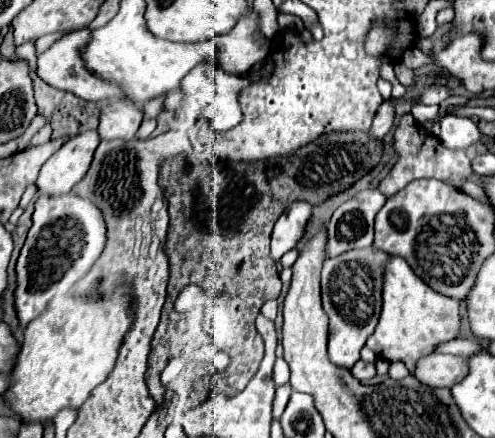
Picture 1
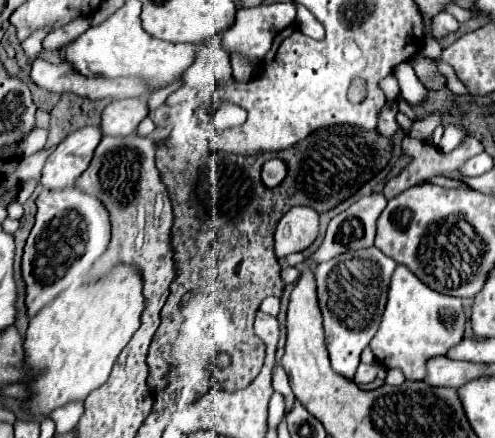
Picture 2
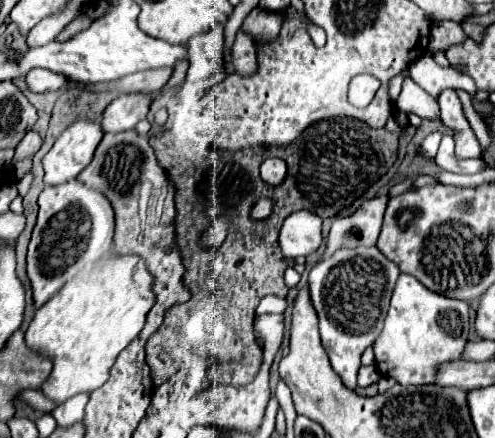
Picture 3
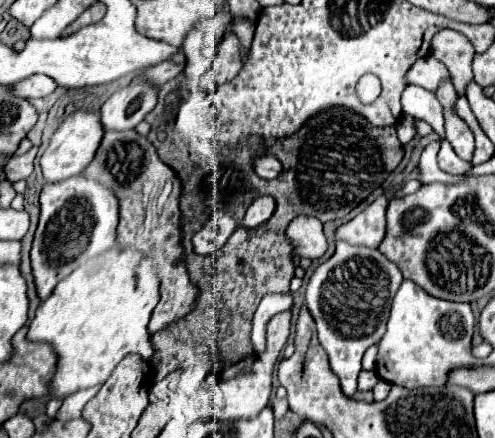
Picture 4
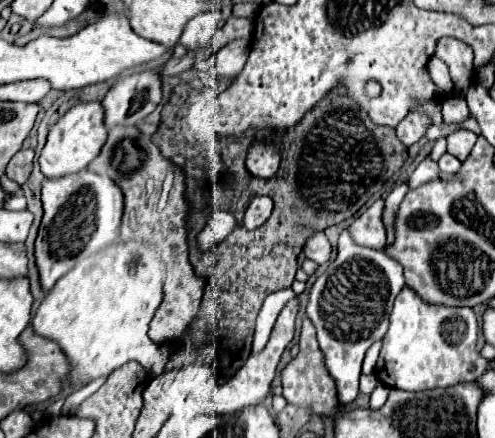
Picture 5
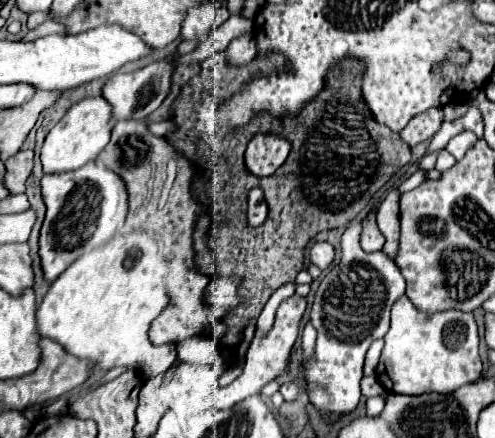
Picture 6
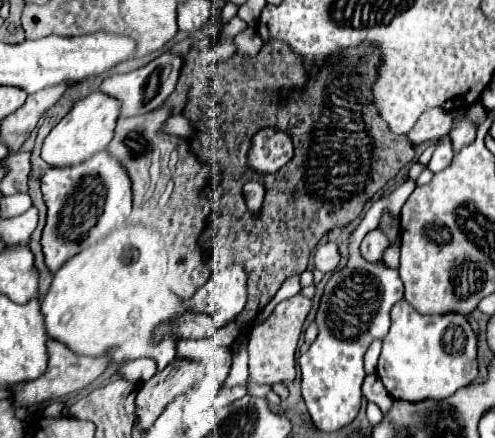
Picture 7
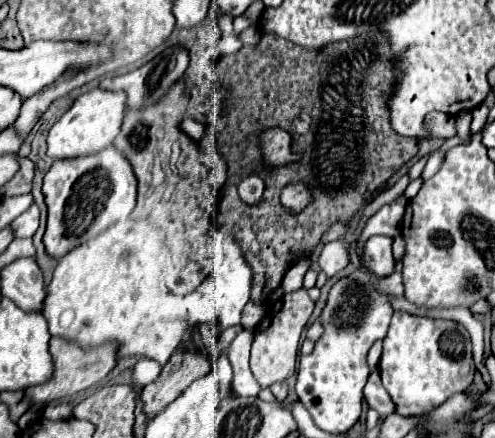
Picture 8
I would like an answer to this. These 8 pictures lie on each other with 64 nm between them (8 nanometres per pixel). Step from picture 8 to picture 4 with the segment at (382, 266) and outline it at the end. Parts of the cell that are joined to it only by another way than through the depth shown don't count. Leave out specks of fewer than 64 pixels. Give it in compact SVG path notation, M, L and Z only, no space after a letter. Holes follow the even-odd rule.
M376 198L364 212L360 212L350 222L342 224L336 238L348 240L350 244L362 244L368 248L378 248L386 236L386 206L388 198Z

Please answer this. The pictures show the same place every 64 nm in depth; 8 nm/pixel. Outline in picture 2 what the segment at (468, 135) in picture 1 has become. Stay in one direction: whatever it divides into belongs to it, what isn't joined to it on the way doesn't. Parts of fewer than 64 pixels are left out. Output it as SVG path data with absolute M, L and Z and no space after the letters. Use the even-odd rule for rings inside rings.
M446 126L438 146L440 152L452 152L460 144L460 140L464 140L464 136L464 126Z

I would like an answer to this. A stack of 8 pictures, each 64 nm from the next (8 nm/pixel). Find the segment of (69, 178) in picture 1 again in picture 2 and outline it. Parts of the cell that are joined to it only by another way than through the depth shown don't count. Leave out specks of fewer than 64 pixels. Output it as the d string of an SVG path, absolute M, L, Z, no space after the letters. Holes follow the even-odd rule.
M84 126L70 132L46 158L40 183L42 190L62 190L74 184L76 178L88 168L92 154L102 138L98 126Z

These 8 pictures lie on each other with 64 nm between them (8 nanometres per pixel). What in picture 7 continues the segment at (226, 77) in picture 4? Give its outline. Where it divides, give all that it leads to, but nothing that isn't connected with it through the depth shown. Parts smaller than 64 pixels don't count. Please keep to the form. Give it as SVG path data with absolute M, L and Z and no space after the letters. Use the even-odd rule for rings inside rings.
M247 27L243 32L239 33L234 42L237 46L236 53L244 54L244 56L254 56L258 54L258 50L263 45L263 41L257 30L252 27Z

